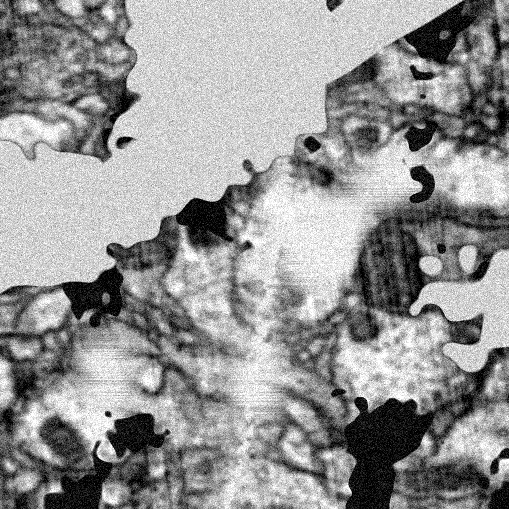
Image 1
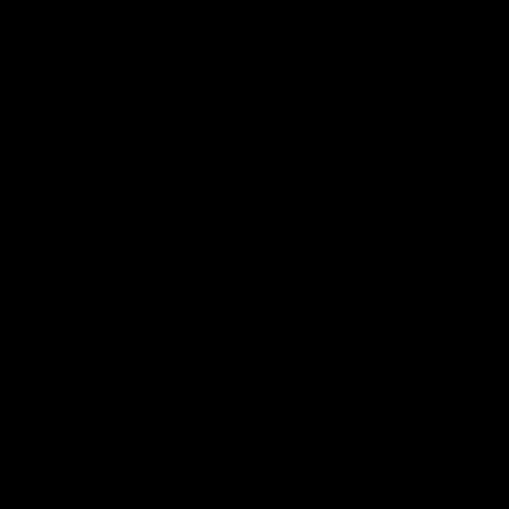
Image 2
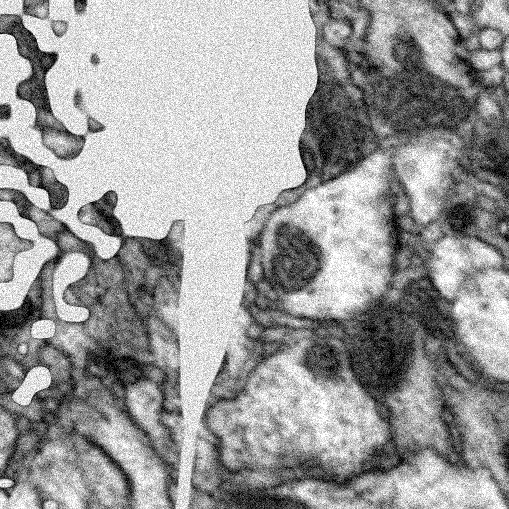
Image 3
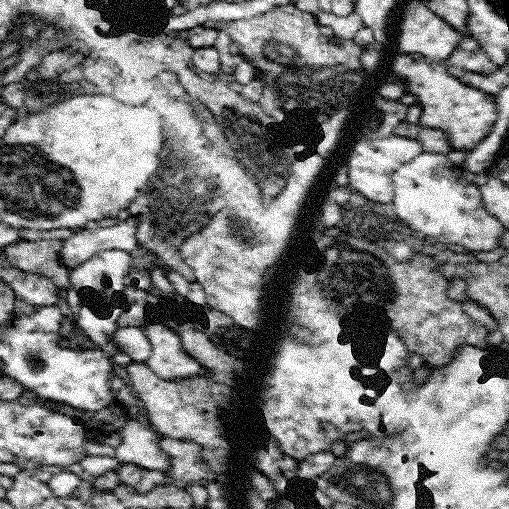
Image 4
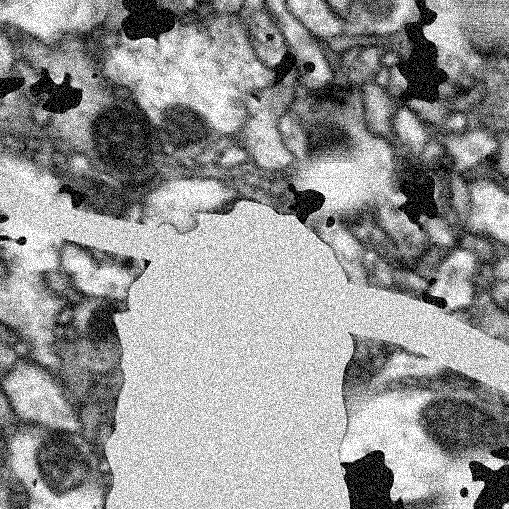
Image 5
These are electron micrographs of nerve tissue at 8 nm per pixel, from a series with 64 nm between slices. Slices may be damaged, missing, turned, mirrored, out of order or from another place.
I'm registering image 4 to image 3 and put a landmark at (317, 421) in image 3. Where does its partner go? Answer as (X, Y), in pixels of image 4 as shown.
(335, 384)

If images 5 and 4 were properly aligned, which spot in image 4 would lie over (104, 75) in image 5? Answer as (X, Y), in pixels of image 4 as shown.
(403, 339)

